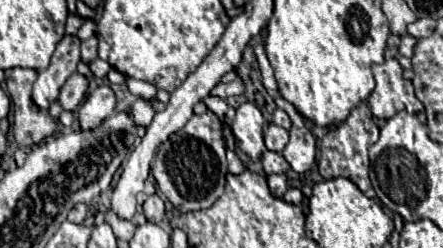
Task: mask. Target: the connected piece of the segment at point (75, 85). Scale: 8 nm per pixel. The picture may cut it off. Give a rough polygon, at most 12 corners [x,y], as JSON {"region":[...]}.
{"region":[[70,75],[58,97],[62,109],[74,111],[86,97],[88,79]]}

